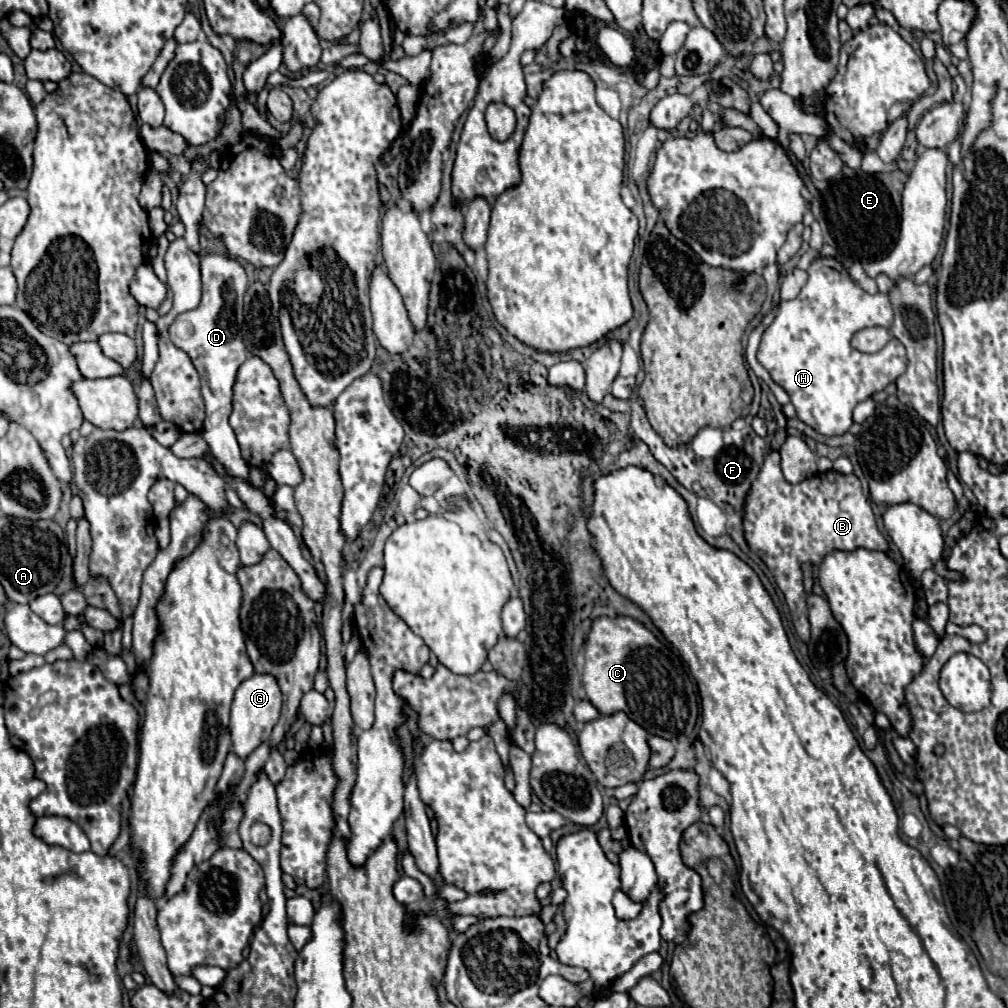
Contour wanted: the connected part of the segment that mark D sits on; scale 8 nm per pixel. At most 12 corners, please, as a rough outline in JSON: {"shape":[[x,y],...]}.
{"shape":[[200,259],[202,301],[170,325],[206,401],[202,435],[226,475],[250,483],[228,415],[248,357],[244,267]]}

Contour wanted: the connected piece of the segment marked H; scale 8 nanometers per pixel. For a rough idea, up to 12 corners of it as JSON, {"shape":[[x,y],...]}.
{"shape":[[832,257],[764,331],[758,361],[822,435],[894,383],[904,345],[862,353],[892,327]]}

